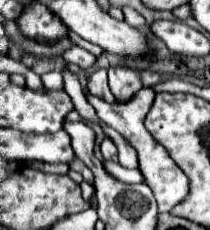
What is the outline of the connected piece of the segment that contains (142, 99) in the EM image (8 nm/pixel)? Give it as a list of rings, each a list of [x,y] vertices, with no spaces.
[[[142,89],[140,93],[136,93],[128,103],[106,103],[102,101],[100,97],[96,95],[86,95],[86,99],[90,101],[90,105],[96,109],[98,117],[108,123],[110,127],[114,127],[120,135],[124,135],[130,145],[138,151],[138,159],[140,159],[140,171],[146,179],[146,183],[152,187],[154,195],[156,195],[156,201],[158,201],[158,207],[160,207],[160,213],[166,213],[166,211],[172,211],[176,205],[180,205],[186,197],[188,197],[188,177],[186,173],[172,161],[172,157],[168,155],[168,151],[156,143],[156,139],[146,131],[144,127],[144,117],[152,105],[152,99],[154,99],[154,91],[152,89]]]

